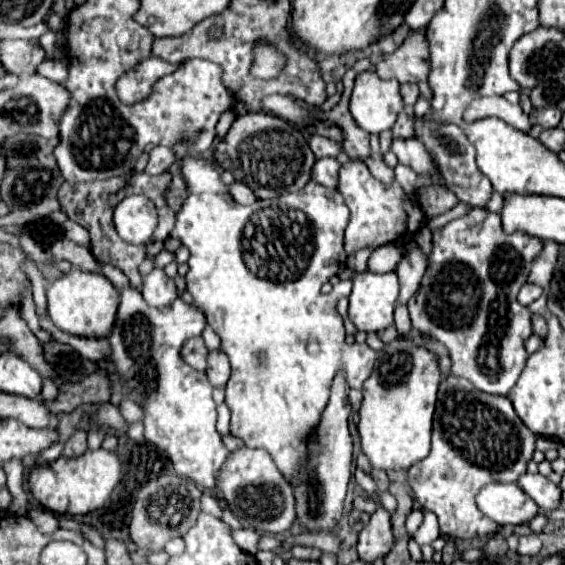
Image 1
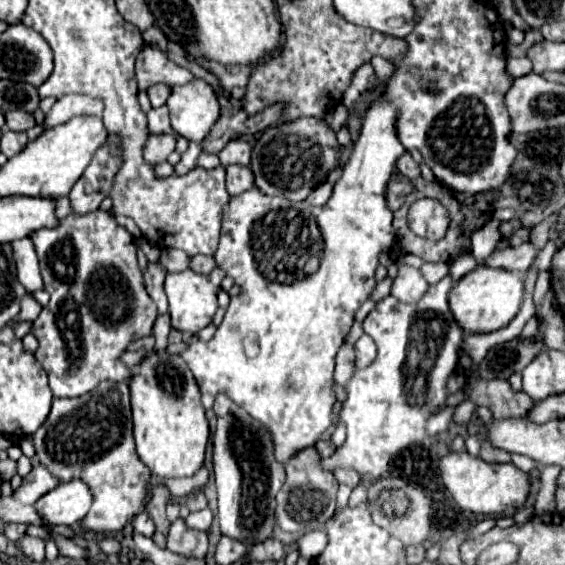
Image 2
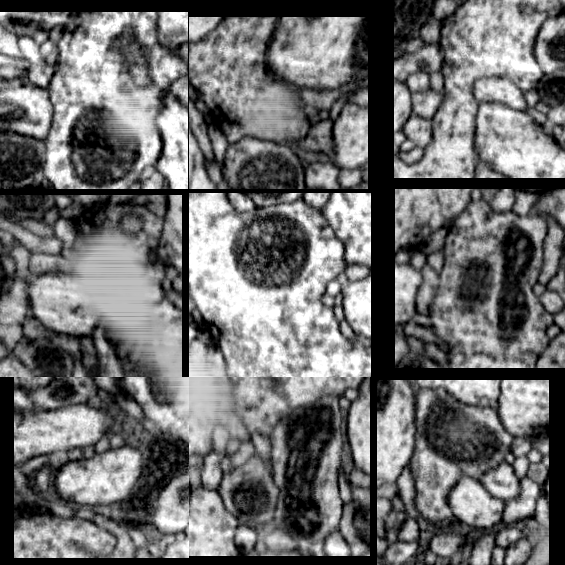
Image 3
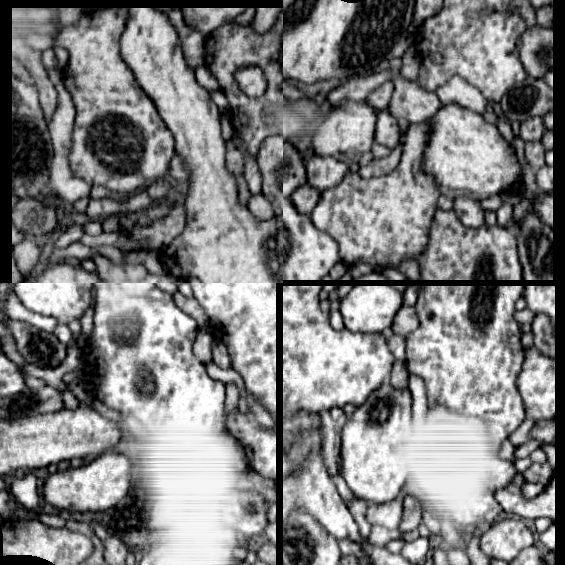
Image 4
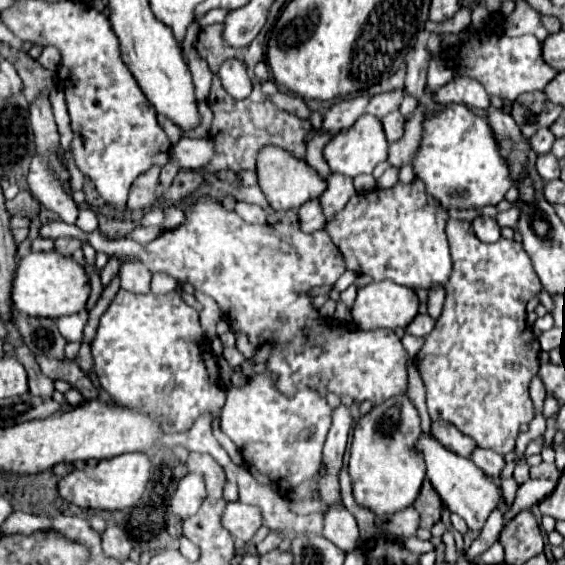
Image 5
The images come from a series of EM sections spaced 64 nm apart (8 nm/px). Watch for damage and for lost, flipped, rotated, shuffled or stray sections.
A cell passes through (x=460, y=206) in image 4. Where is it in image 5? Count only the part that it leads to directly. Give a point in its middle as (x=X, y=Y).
(x=487, y=229)

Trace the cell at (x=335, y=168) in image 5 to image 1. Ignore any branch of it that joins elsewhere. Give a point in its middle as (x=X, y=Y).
(x=375, y=105)

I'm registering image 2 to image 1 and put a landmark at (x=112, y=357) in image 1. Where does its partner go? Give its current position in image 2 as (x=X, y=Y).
(x=452, y=357)

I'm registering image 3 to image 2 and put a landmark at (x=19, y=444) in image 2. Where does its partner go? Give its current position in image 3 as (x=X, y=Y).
(x=529, y=447)

